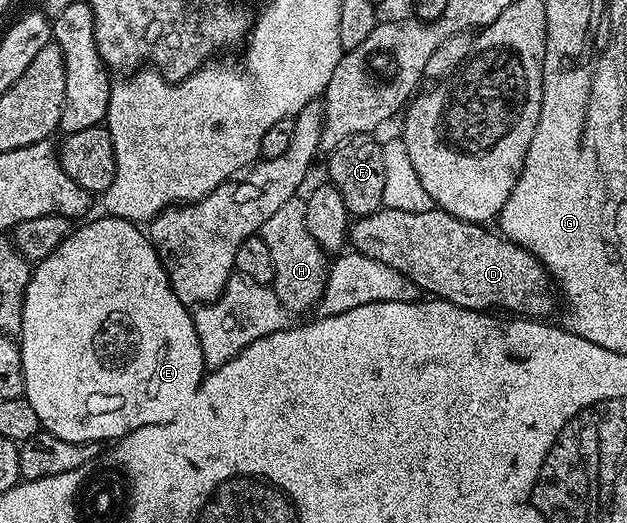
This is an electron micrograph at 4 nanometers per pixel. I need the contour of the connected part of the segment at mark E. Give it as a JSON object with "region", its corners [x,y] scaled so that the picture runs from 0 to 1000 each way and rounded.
{"region":[[[163,411],[140,430],[115,436],[113,446],[72,497],[61,501],[49,516],[46,549],[40,556],[40,587],[37,616],[27,650],[37,715],[40,717],[38,753],[46,771],[53,771],[53,786],[59,786],[64,815],[73,826],[91,832],[91,839],[110,839],[110,847],[182,847],[203,828],[219,824],[219,816],[238,816],[250,809],[270,809],[292,784],[301,763],[314,748],[327,719],[327,700],[321,679],[321,648],[314,648],[314,625],[306,593],[282,572],[276,549],[266,532],[263,511],[244,472],[239,451],[228,446],[220,428],[191,415]]]}

